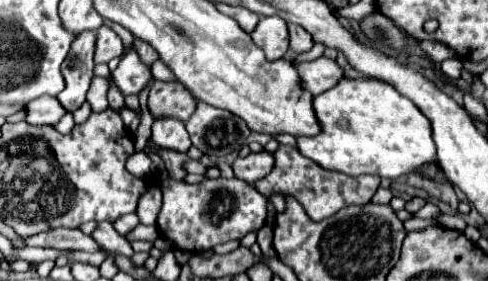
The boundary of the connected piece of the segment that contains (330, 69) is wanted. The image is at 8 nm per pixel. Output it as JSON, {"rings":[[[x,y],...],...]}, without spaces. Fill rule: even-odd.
{"rings":[[[325,56],[313,62],[301,62],[297,64],[297,70],[305,90],[309,90],[313,96],[333,88],[341,78],[345,78],[341,66],[335,60],[329,60]]]}

